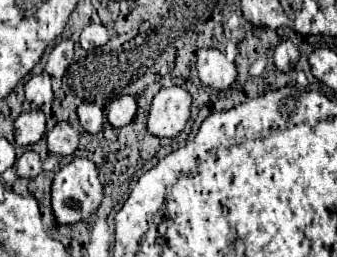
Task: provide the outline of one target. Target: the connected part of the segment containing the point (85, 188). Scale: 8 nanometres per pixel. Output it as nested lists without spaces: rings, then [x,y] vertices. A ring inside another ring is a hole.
[[[75,157],[71,163],[67,163],[65,167],[61,167],[55,173],[53,187],[51,187],[51,207],[53,207],[53,213],[59,223],[69,225],[69,223],[87,219],[99,207],[101,197],[103,197],[103,185],[99,181],[97,167],[91,159]]]

